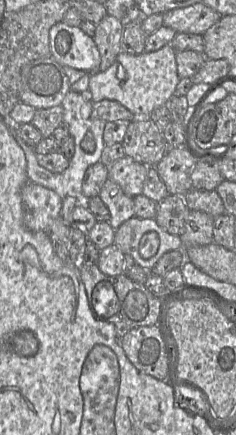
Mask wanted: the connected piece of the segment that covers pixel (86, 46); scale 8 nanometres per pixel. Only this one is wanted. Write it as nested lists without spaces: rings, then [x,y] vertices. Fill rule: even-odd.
[[[63,21],[51,27],[49,33],[50,54],[62,66],[69,66],[86,72],[94,72],[100,65],[100,53],[92,37],[79,27],[65,24]]]

